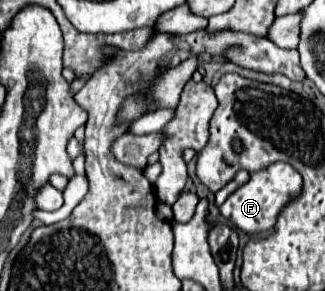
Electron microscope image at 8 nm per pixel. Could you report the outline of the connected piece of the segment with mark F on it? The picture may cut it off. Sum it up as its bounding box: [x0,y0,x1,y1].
[220,162,302,234]

